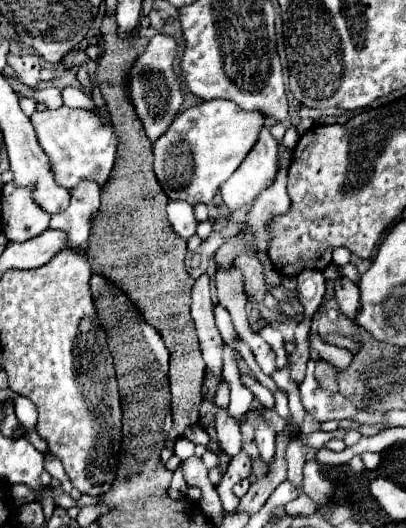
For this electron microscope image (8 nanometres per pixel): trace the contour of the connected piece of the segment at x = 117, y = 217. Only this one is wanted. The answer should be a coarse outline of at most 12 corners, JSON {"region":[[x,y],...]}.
{"region":[[104,17],[100,85],[120,143],[86,255],[170,351],[178,439],[206,371],[186,241],[126,91],[146,41]]}

